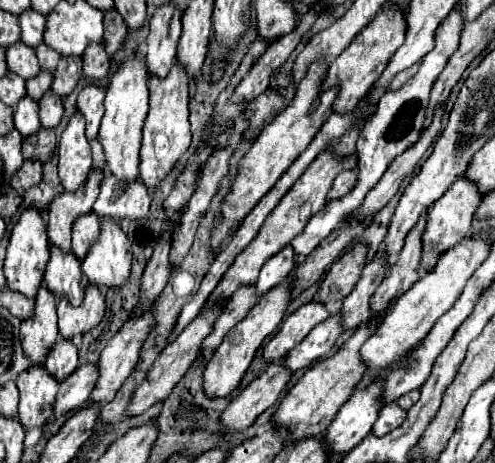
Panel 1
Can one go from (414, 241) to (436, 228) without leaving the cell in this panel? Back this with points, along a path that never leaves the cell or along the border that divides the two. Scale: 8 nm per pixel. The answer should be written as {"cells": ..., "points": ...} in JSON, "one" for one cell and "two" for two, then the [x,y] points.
{"cells":"two","points":[[426,271],[423,267],[420,267],[420,263],[423,253],[423,234],[425,233],[425,228],[427,227],[428,211]]}

